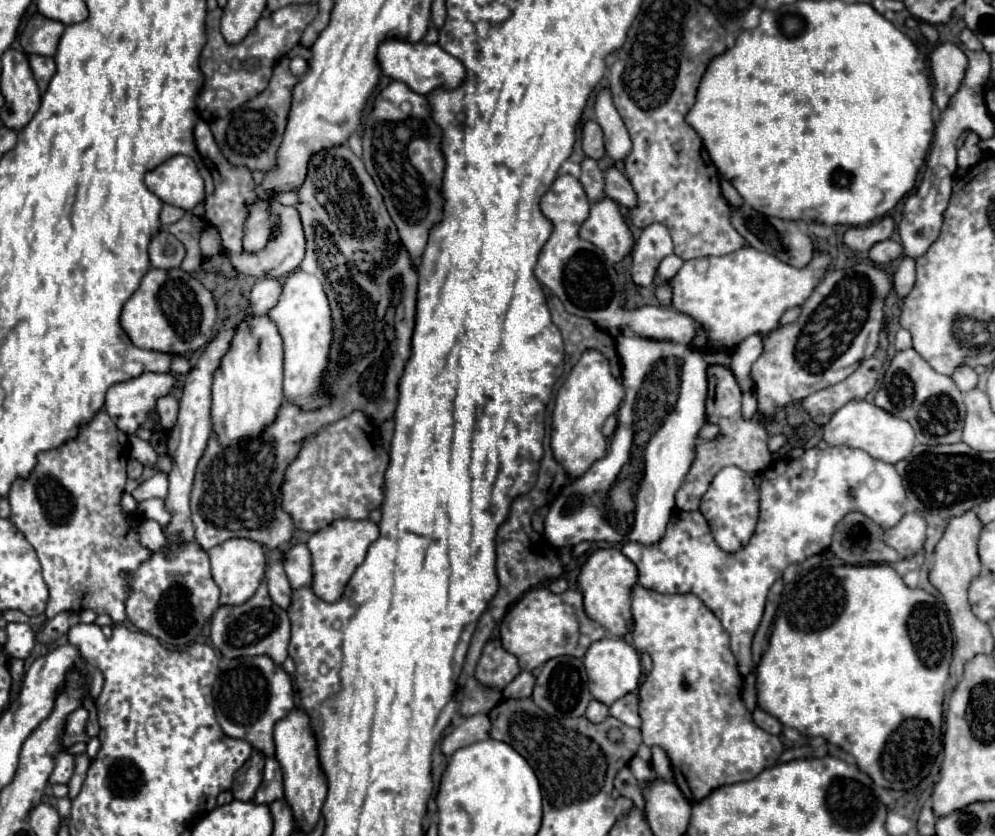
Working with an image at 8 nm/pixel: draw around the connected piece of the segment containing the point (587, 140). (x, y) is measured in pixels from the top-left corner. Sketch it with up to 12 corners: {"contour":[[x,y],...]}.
{"contour":[[595,121],[581,127],[581,147],[587,157],[605,153],[603,131]]}

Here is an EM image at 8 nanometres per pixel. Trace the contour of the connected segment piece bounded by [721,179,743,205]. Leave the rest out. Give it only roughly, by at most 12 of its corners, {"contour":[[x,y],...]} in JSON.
{"contour":[[721,179],[721,193],[731,205],[743,205],[735,187]]}

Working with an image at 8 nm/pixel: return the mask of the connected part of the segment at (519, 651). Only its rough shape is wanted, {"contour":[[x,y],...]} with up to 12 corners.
{"contour":[[535,587],[503,617],[501,643],[525,671],[583,657],[605,629],[579,591]]}

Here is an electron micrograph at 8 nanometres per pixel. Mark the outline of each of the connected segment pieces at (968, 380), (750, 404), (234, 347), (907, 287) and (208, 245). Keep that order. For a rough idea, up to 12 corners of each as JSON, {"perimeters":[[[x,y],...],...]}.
{"perimeters":[[[969,365],[953,371],[953,381],[965,393],[977,385],[977,373]],[[753,391],[743,393],[743,419],[757,413]],[[269,315],[235,323],[213,373],[213,431],[255,437],[283,401]],[[905,257],[895,273],[895,293],[905,299],[915,285],[915,261]],[[208,225],[200,236],[204,256],[221,253],[218,229]]]}

